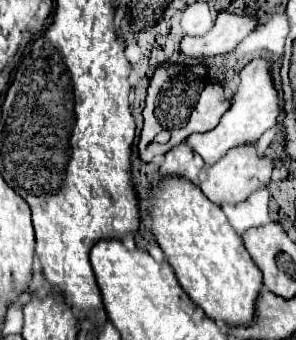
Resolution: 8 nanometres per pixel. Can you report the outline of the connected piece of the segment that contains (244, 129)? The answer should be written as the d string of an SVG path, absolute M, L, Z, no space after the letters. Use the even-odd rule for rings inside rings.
M253 59L239 73L239 83L231 91L229 109L223 113L219 125L211 131L189 135L185 143L191 149L195 149L195 153L199 153L207 165L213 165L215 161L225 157L231 149L255 143L267 129L271 129L277 123L277 117L279 117L279 101L269 75L269 63L265 59Z

